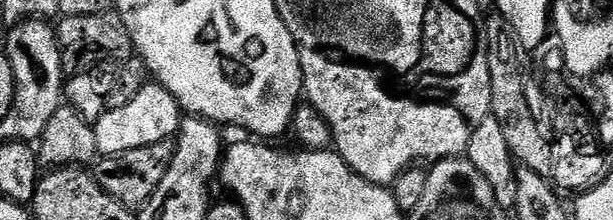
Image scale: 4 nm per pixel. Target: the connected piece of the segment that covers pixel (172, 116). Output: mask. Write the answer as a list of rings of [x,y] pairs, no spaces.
[[[150,84],[130,100],[123,104],[123,108],[111,108],[106,110],[99,120],[93,123],[95,132],[95,144],[98,155],[116,156],[123,152],[131,152],[135,148],[147,148],[147,144],[159,144],[170,141],[181,127],[183,111],[180,104],[167,92],[167,88],[156,84]]]

